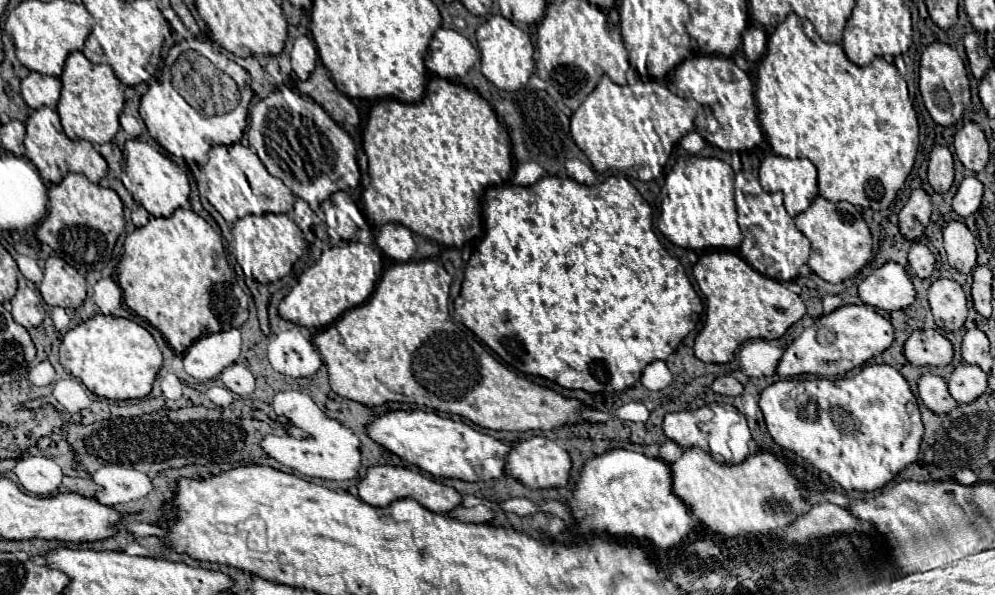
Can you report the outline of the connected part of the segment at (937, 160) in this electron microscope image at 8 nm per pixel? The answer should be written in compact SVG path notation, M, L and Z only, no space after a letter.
M936 145L930 153L928 161L928 183L936 193L946 193L954 181L954 163L952 163L952 153Z

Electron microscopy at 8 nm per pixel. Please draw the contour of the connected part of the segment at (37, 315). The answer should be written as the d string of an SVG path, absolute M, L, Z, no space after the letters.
M26 283L18 287L18 291L12 297L10 305L12 305L10 311L12 311L14 321L20 323L26 329L38 327L42 323L42 319L46 317L46 309L44 309L40 293L30 289Z

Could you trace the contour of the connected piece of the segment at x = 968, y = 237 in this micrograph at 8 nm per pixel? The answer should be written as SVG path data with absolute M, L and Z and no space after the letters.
M950 221L942 233L948 265L960 273L970 273L976 265L976 245L970 229L962 221Z

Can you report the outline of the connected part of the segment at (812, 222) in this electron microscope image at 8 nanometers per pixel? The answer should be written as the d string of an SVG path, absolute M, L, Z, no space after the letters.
M818 195L806 211L794 217L794 221L812 245L808 267L828 283L842 283L872 259L870 229L862 217L862 211L848 201L832 203Z

